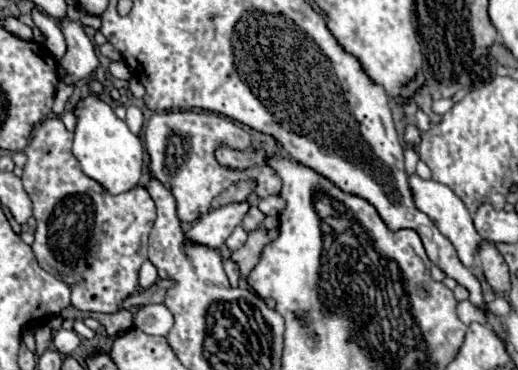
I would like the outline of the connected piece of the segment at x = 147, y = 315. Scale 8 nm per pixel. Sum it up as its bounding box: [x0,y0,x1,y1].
[134,304,172,336]

